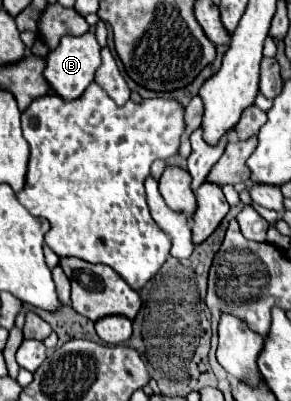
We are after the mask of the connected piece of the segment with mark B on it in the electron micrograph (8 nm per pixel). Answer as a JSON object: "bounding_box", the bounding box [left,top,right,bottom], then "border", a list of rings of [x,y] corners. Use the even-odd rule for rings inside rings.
{"bounding_box":[45,31,101,99],"border":[[[87,31],[85,35],[79,37],[63,37],[59,47],[47,55],[47,67],[45,67],[45,79],[51,83],[53,91],[59,93],[63,99],[75,99],[79,97],[87,85],[93,81],[93,75],[97,67],[101,65],[101,55],[99,55],[99,43],[93,31]]]}

